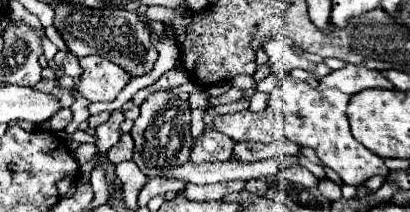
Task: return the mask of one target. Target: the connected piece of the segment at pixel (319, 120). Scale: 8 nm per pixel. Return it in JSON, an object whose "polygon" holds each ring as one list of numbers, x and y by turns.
{"polygon":[[291,75,283,77,281,83,271,91,269,111,279,119,283,115,283,133,289,141,297,143,299,147,311,147,323,165,331,167,341,175,343,181,365,181,373,175,385,175,389,169,385,167,383,159,359,141,349,131,349,121,345,115,349,95,341,93,339,89,311,89,305,81,299,81]]}

